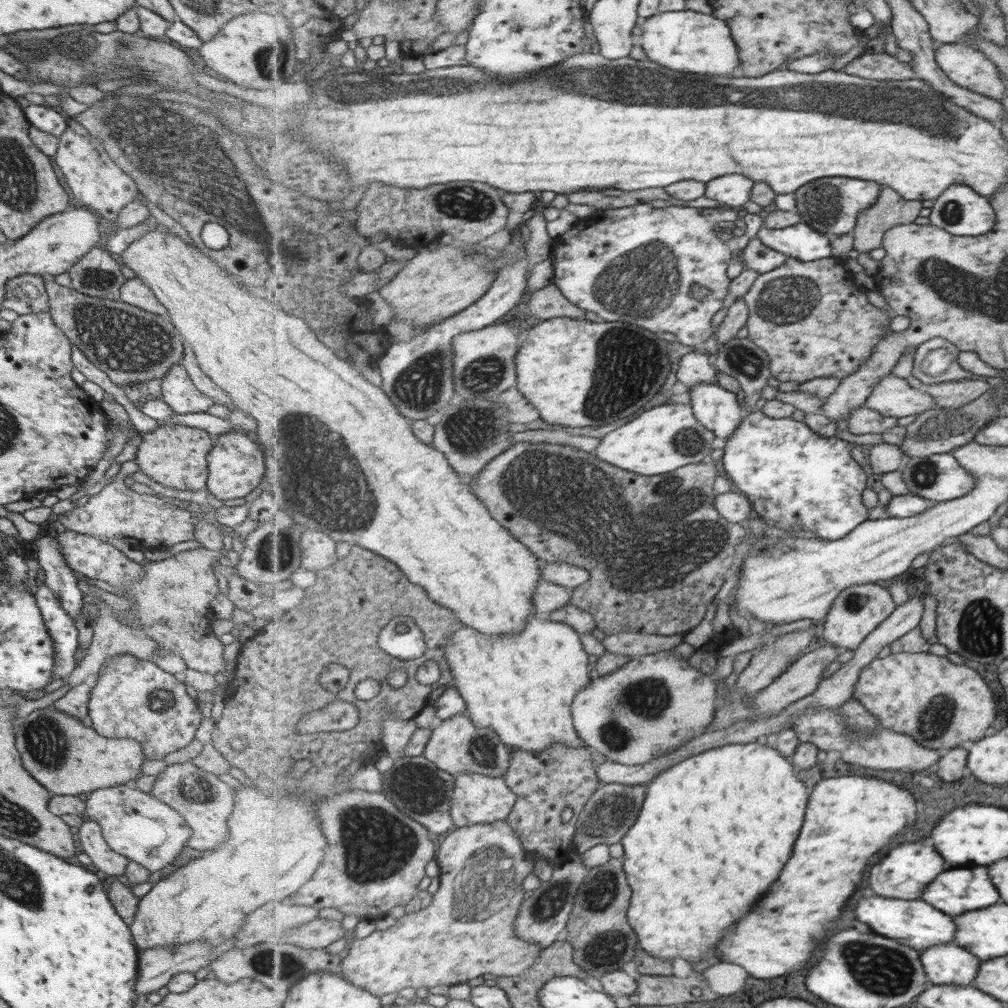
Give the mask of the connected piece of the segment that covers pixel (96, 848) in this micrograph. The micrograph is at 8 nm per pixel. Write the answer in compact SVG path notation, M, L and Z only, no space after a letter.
M89 817L82 819L75 835L78 851L85 852L91 859L90 868L99 871L101 876L123 875L128 858L113 852L105 842L99 825Z

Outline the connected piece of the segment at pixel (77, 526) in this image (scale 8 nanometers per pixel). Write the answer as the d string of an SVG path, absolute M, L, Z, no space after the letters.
M121 479L103 485L85 504L65 514L59 514L59 522L66 530L96 538L122 539L131 548L143 553L168 551L177 542L195 539L189 511L173 505L170 500L159 495L150 496L146 491L137 492L124 485Z

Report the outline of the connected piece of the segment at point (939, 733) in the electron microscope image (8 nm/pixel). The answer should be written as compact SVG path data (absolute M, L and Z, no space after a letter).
M891 652L888 657L875 659L862 670L853 697L857 697L869 712L881 719L883 728L893 728L895 732L909 734L919 740L918 744L943 750L945 754L948 749L961 746L963 742L969 744L981 740L995 718L995 704L983 678L971 668L965 665L953 666L951 662L953 661L947 660L946 656L928 652Z

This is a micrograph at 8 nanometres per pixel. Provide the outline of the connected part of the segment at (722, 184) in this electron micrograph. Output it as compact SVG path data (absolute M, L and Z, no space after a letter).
M727 174L711 179L706 185L707 199L718 201L722 207L741 211L743 205L753 198L752 190L756 181L743 174Z

